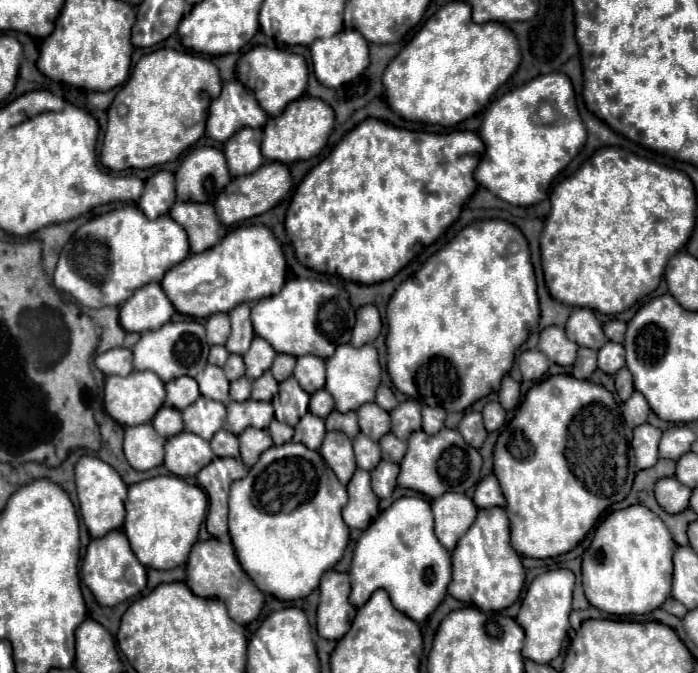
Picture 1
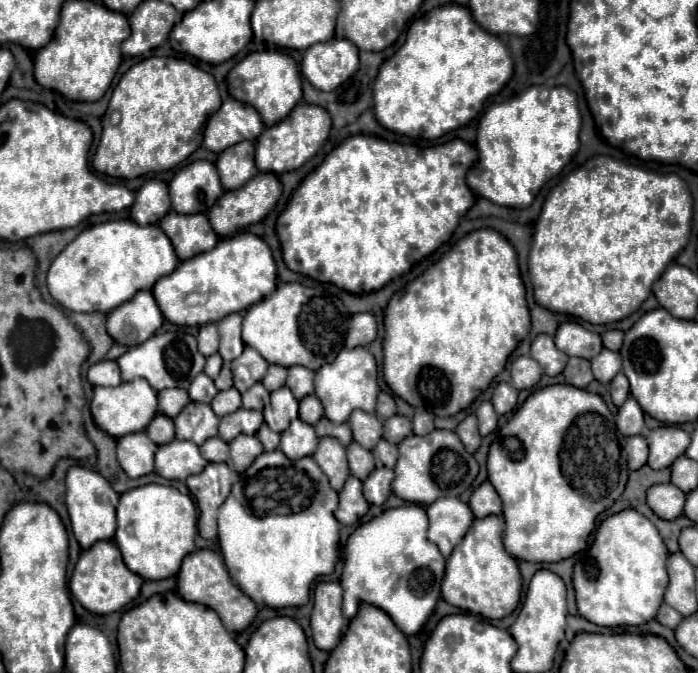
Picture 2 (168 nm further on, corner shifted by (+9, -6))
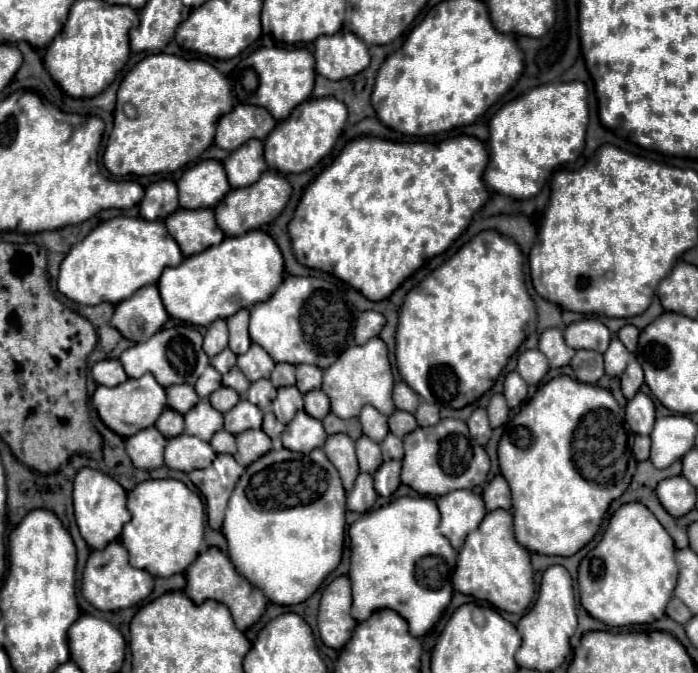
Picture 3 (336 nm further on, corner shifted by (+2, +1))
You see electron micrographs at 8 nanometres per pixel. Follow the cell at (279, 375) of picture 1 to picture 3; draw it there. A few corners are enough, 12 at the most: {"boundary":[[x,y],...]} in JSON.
{"boundary":[[276,363],[274,387],[294,385],[294,365]]}

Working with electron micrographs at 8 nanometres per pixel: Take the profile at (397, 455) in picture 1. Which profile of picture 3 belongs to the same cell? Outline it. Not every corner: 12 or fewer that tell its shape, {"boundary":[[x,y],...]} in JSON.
{"boundary":[[388,433],[380,443],[386,459],[402,459],[402,439]]}

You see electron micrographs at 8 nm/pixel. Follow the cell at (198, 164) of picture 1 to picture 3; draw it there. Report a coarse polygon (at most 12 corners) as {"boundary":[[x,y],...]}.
{"boundary":[[200,161],[178,181],[182,209],[218,205],[230,191],[220,161]]}

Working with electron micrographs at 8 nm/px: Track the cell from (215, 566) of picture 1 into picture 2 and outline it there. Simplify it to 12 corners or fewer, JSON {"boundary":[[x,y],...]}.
{"boundary":[[209,548],[185,556],[177,594],[213,608],[233,634],[257,614]]}

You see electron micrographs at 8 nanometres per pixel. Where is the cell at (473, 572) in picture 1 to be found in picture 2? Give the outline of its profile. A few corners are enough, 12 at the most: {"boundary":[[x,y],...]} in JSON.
{"boundary":[[485,516],[446,559],[441,596],[489,620],[521,598],[503,518]]}

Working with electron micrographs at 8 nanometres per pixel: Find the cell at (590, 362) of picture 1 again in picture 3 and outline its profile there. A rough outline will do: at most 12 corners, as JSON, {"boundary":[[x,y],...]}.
{"boundary":[[576,351],[570,365],[582,383],[604,375],[602,355]]}

